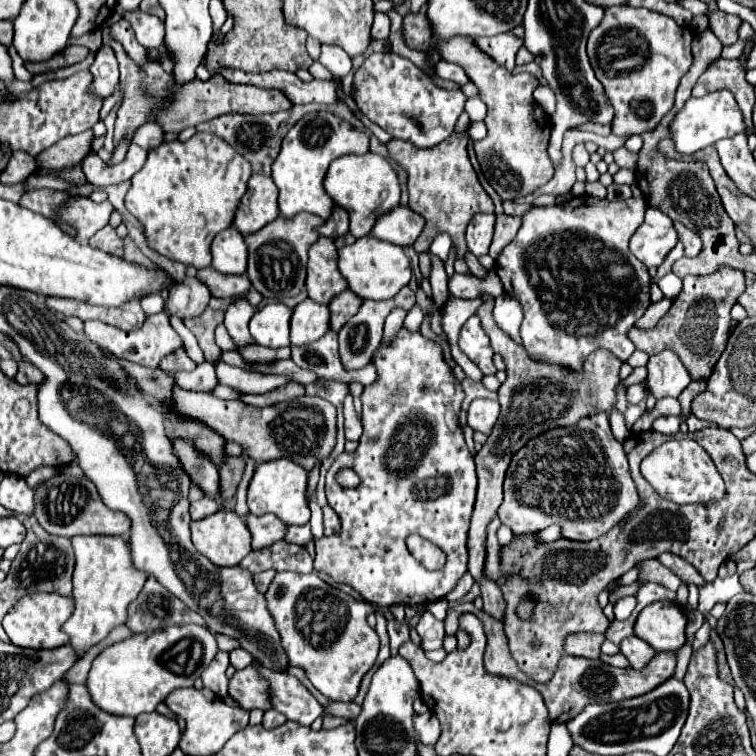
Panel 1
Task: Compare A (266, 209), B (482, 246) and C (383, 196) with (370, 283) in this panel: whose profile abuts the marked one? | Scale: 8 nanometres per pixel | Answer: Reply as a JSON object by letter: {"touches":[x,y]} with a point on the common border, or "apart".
{"A":"apart","B":"apart","C":{"touches":[362,236]}}

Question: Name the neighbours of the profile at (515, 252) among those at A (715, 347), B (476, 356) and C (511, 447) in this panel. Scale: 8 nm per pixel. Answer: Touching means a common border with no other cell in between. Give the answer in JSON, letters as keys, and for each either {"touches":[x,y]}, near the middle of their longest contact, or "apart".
{"A":{"touches":[629,338]},"B":"apart","C":{"touches":[568,366]}}

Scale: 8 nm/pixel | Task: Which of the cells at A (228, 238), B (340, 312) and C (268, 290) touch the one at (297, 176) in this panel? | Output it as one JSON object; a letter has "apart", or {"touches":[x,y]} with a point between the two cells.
{"A":"apart","B":"apart","C":{"touches":[302,212]}}

